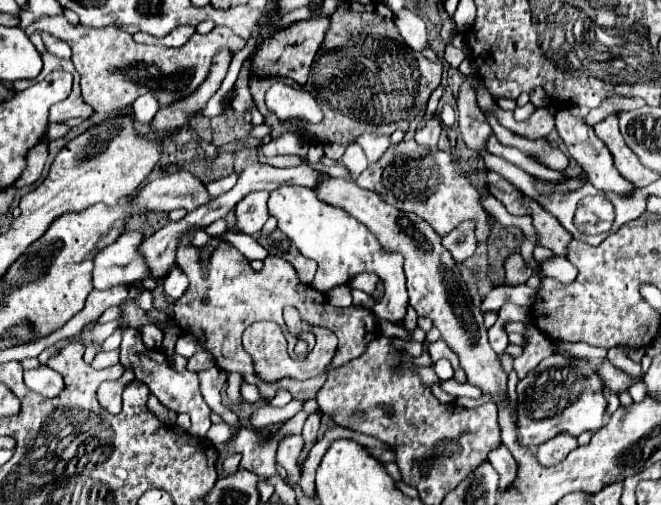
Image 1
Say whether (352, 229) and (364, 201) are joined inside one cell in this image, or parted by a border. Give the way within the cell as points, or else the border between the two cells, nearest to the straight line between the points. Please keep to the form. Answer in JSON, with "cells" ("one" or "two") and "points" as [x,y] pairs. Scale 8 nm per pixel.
{"cells":"two","points":[[333,206],[345,210],[356,220],[364,224],[364,226],[367,226],[368,230],[378,240]]}

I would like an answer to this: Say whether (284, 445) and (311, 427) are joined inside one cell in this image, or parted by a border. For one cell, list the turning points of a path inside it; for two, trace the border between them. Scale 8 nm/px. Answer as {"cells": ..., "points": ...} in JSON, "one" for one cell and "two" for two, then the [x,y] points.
{"cells":"two","points":[[301,471],[300,467],[297,465],[297,461],[303,450],[302,434]]}

